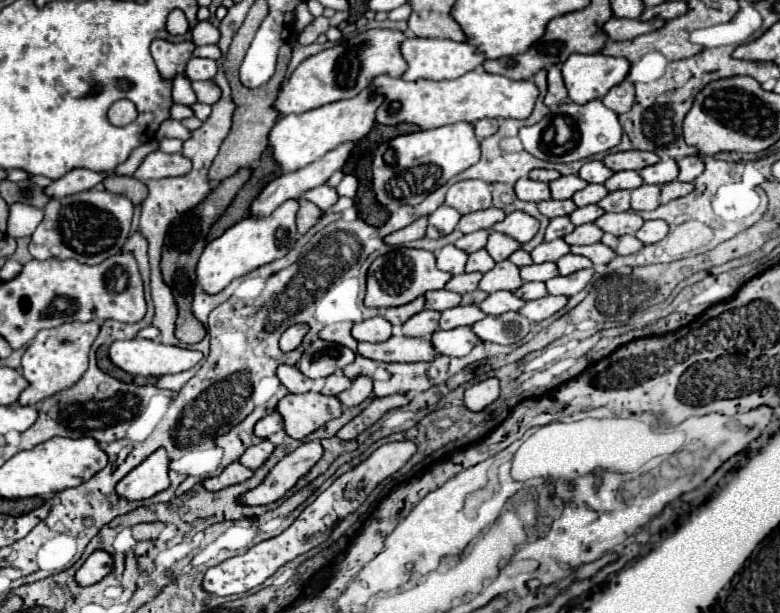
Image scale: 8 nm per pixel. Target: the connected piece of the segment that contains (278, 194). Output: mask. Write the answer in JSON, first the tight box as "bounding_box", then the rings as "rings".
{"bounding_box":[250,141,356,217],"rings":[[[354,141],[342,143],[334,151],[328,151],[322,159],[318,159],[318,161],[314,161],[314,163],[298,169],[298,171],[284,173],[284,175],[272,179],[262,189],[262,193],[254,199],[254,203],[250,207],[250,213],[252,215],[260,215],[260,217],[268,217],[284,201],[296,199],[304,191],[314,189],[318,185],[324,185],[334,171],[342,169],[342,165],[346,163],[346,159],[350,157],[350,153],[352,153],[354,147],[356,147]]]}

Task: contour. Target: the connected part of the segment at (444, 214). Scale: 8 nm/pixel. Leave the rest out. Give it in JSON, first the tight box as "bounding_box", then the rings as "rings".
{"bounding_box":[426,205,460,239],"rings":[[[440,205],[432,215],[430,215],[430,223],[428,223],[428,231],[426,231],[426,237],[430,239],[440,239],[448,233],[454,231],[454,227],[458,225],[460,221],[460,213],[448,205]]]}

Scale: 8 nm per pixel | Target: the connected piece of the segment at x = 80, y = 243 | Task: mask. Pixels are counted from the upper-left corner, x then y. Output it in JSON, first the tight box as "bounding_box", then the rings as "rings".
{"bounding_box":[30,191,134,265],"rings":[[[82,191],[66,195],[62,199],[52,199],[44,209],[44,221],[32,235],[30,253],[34,259],[76,259],[86,265],[102,263],[104,259],[122,251],[130,225],[134,207],[130,199],[114,195],[110,191]]]}

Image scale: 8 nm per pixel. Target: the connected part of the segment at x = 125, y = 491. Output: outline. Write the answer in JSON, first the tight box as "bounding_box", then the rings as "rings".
{"bounding_box":[116,449,168,501],"rings":[[[158,449],[116,485],[116,493],[128,501],[134,501],[150,499],[168,487],[168,455],[164,449]]]}

